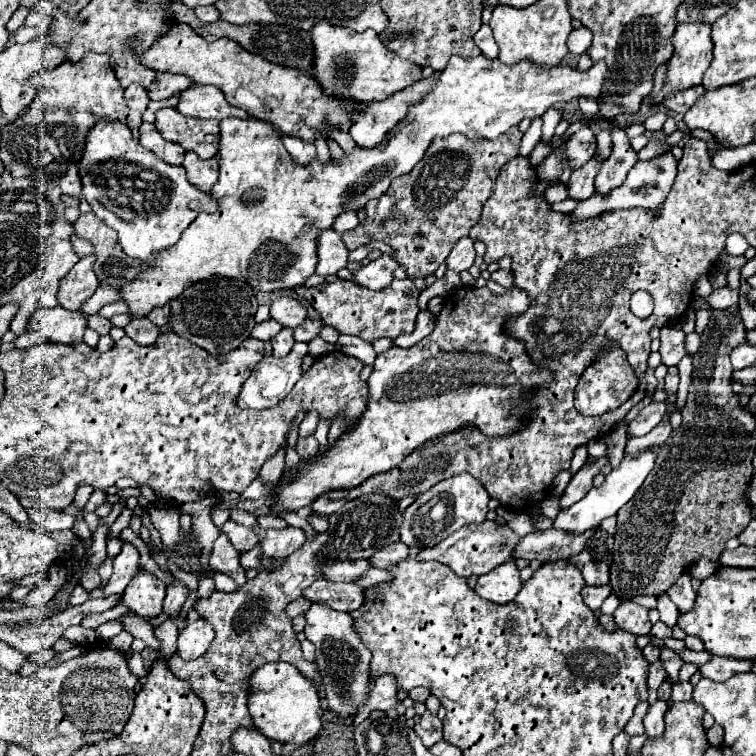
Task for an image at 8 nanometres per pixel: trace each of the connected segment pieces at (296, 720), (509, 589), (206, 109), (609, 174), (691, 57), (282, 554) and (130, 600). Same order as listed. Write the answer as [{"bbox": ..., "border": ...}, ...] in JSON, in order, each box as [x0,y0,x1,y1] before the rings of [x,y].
[{"bbox":[247,662,323,746],"border":[[[285,662],[263,664],[251,674],[247,706],[253,718],[253,726],[265,738],[281,744],[291,742],[295,746],[303,746],[311,742],[323,726],[323,708],[317,688],[311,680],[301,676],[295,666]]]},{"bbox":[475,562,523,604],"border":[[[505,562],[499,568],[491,570],[489,574],[479,576],[475,592],[485,600],[491,600],[497,604],[507,604],[519,594],[521,586],[523,586],[523,582],[519,578],[519,570],[517,570],[515,562]]]},{"bbox":[175,84,249,120],"border":[[[193,84],[191,88],[187,88],[181,94],[181,100],[175,106],[175,110],[185,116],[203,118],[203,120],[207,120],[207,118],[215,118],[215,120],[249,118],[247,112],[227,104],[227,100],[225,100],[223,92],[219,92],[219,88],[199,86],[199,84]]]},{"bbox":[595,130,637,196],"border":[[[613,130],[613,150],[611,156],[603,162],[595,176],[595,192],[601,196],[607,196],[607,192],[619,188],[623,180],[627,178],[627,172],[637,162],[637,152],[633,152],[629,138],[623,130]]]},{"bbox":[651,22,713,106],"border":[[[693,22],[693,24],[677,24],[675,28],[675,34],[673,34],[673,56],[669,60],[669,68],[667,68],[667,78],[665,78],[665,84],[663,88],[651,96],[651,104],[653,106],[659,106],[663,104],[663,100],[677,92],[677,90],[685,90],[685,88],[691,88],[691,86],[699,86],[701,84],[701,78],[705,74],[705,70],[709,68],[711,64],[711,58],[713,58],[713,42],[711,42],[711,26],[709,24],[703,24],[703,22]]]},{"bbox":[259,526,305,570],"border":[[[287,526],[285,530],[267,530],[265,536],[259,540],[261,546],[261,566],[265,570],[275,570],[283,564],[283,560],[299,550],[305,542],[305,532],[293,526]]]},{"bbox":[123,570,165,618],"border":[[[139,570],[123,594],[123,604],[141,618],[155,618],[163,612],[165,584],[153,574]]]}]

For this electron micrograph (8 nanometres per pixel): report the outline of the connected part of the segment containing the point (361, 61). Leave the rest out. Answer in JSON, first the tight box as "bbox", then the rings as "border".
{"bbox":[311,20,421,104],"border":[[[321,20],[311,28],[311,40],[315,48],[313,74],[327,96],[335,94],[339,98],[351,98],[357,104],[369,104],[385,100],[421,80],[421,68],[387,50],[373,30],[357,34],[351,28],[331,26],[327,20]]]}

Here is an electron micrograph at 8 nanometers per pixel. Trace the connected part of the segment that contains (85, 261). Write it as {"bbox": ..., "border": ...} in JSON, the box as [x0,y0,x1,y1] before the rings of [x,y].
{"bbox":[57,256,99,310],"border":[[[85,256],[65,274],[57,292],[59,306],[67,310],[79,310],[81,304],[97,290],[99,280],[93,272],[93,262],[95,256]]]}

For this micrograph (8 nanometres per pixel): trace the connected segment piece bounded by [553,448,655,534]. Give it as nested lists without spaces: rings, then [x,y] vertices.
[[[651,448],[639,452],[639,456],[625,454],[621,464],[605,476],[605,482],[599,488],[591,488],[583,500],[579,500],[571,508],[559,512],[559,516],[553,520],[553,528],[573,532],[573,534],[583,534],[585,530],[589,530],[593,526],[599,526],[601,520],[605,520],[609,516],[615,516],[619,512],[619,508],[625,506],[635,496],[635,492],[645,482],[647,474],[651,472],[653,466],[655,466],[655,452],[651,452]]]

